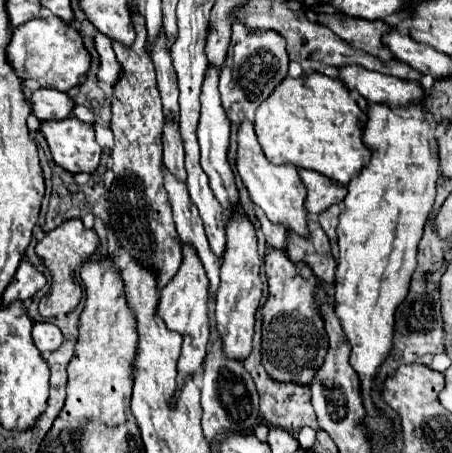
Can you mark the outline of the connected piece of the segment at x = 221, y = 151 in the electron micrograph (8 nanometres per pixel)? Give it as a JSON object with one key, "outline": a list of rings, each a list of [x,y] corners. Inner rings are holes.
{"outline":[[[209,66],[207,74],[205,74],[203,90],[201,90],[201,120],[199,120],[197,136],[199,136],[199,146],[201,146],[201,166],[203,166],[203,170],[209,176],[211,190],[215,192],[217,200],[221,202],[221,206],[225,210],[231,210],[233,204],[239,200],[239,192],[237,192],[237,186],[233,182],[233,170],[231,170],[229,160],[227,160],[229,126],[231,124],[229,124],[229,120],[227,120],[227,116],[223,112],[223,106],[221,106],[221,100],[219,100],[217,82],[219,82],[219,72],[217,72],[215,66]]]}

